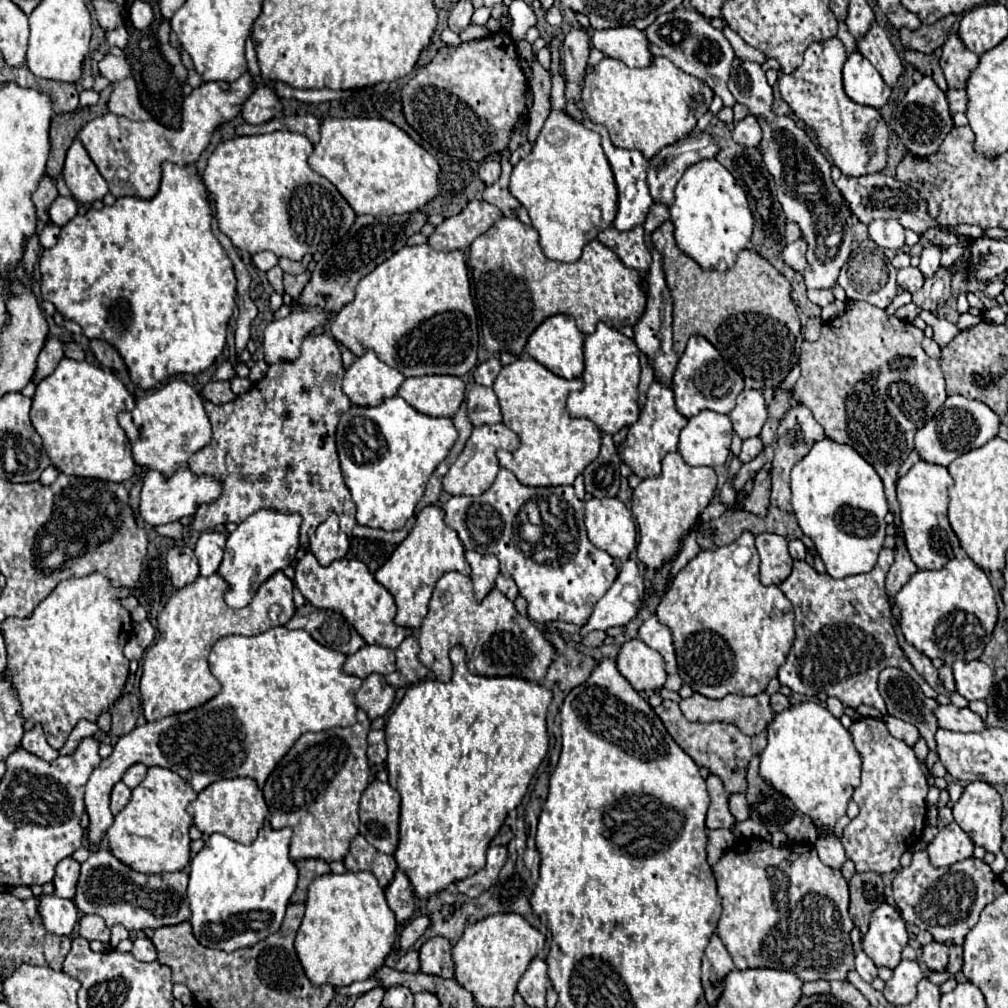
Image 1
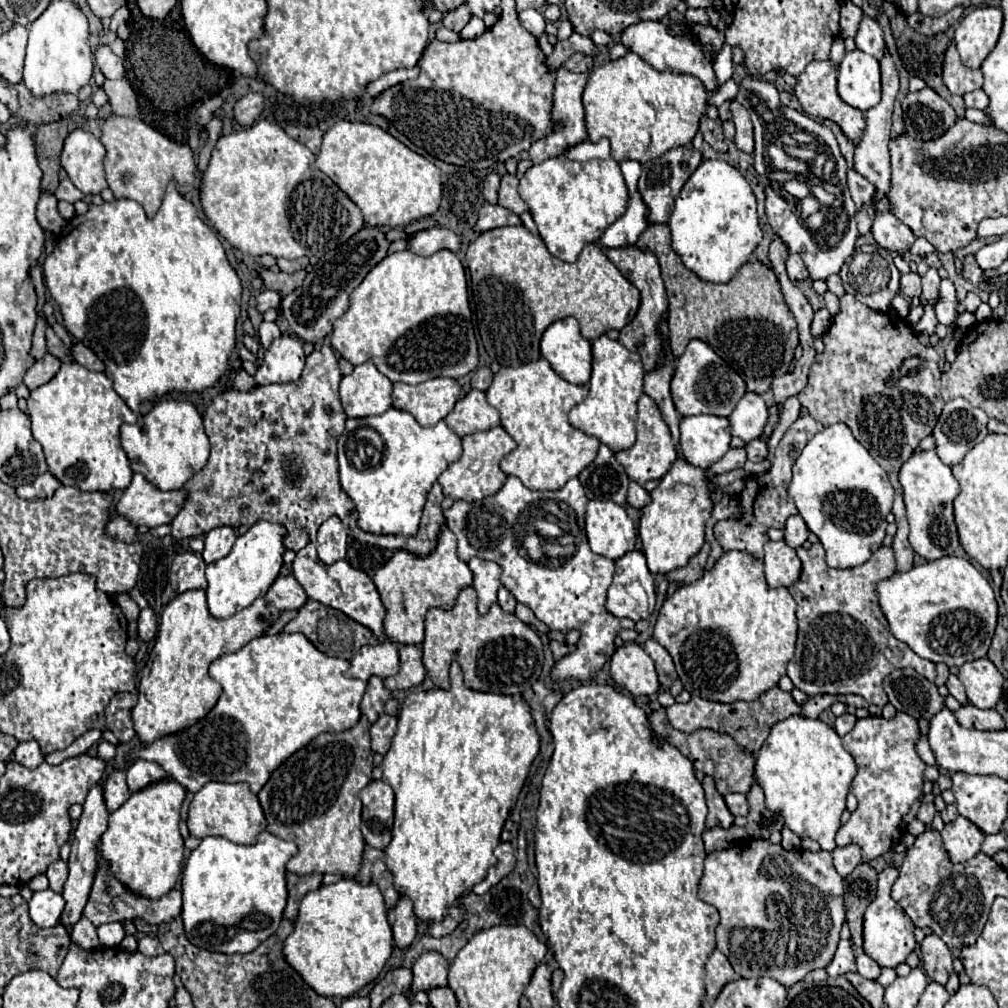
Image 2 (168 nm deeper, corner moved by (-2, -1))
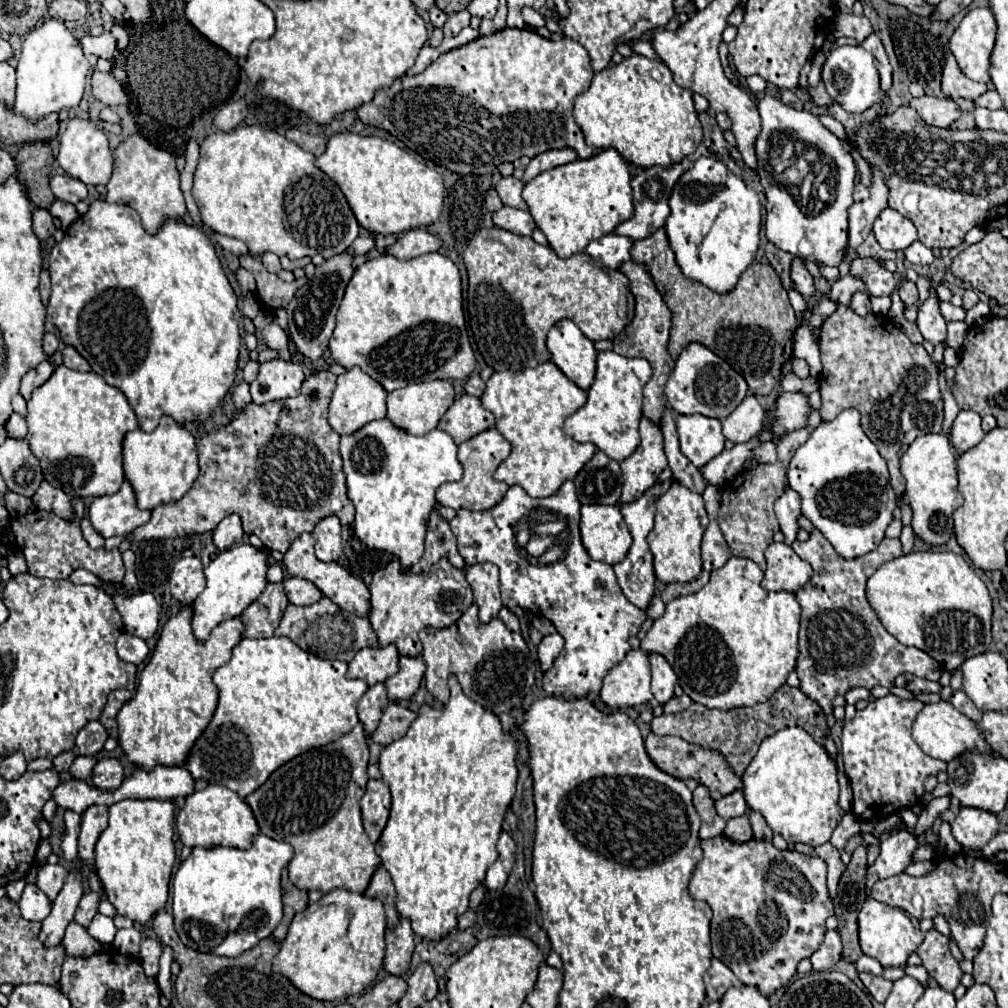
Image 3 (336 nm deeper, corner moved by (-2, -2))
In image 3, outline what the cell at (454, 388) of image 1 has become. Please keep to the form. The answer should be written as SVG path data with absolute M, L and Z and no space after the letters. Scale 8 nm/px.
M449 380L409 384L405 388L399 388L387 394L387 418L391 420L391 424L395 424L395 428L403 428L413 436L423 436L437 426L441 416L453 404L453 398L455 398L455 390Z

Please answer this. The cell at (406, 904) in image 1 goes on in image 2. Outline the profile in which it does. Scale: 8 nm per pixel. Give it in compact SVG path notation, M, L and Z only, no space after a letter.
M401 895L397 905L389 909L389 923L393 929L393 939L397 947L409 947L417 935L417 919L413 913L413 903L407 895Z

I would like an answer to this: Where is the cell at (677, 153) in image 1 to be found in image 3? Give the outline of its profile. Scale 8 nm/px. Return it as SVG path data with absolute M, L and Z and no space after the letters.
M675 164L673 168L661 168L661 166L655 166L655 168L645 168L645 170L639 170L633 180L631 180L631 186L633 186L633 204L635 204L635 214L633 218L629 218L627 222L619 224L613 232L619 232L619 236L627 236L631 238L633 242L635 240L641 240L641 238L647 238L651 236L655 230L663 228L665 226L665 220L669 216L669 196L671 196L671 188L673 184L677 182L677 178L683 174L683 166L681 164Z

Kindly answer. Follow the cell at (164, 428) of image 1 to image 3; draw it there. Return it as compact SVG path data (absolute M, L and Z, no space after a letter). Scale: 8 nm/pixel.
M163 416L153 432L133 430L125 434L123 470L125 480L133 486L139 510L153 510L159 504L177 502L187 494L199 474L195 438L173 418Z

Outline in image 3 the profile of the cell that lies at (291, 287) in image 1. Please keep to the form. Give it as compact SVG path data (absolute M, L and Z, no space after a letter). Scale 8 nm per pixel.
M251 254L239 256L239 260L241 260L241 266L255 276L255 282L257 282L255 296L257 296L257 300L261 300L263 306L277 310L277 308L285 308L289 304L289 300L295 296L295 292L299 288L297 280L283 282L277 274L267 272L265 266Z

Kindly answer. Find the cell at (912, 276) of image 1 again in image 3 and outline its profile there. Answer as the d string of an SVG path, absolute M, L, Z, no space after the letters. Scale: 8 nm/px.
M901 282L899 286L899 298L903 300L905 306L911 306L911 304L917 304L919 302L919 294L917 294L917 286L913 282Z

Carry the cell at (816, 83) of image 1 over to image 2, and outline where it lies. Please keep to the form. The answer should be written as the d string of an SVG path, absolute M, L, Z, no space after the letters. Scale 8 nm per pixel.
M831 59L811 61L805 67L805 71L797 77L797 85L793 87L793 95L799 99L803 113L807 113L813 119L831 119L831 121L835 121L841 127L843 135L857 147L859 139L863 137L863 127L867 125L865 115L863 115L863 111L847 105L839 97L839 93L837 93L837 73L839 73L837 63L833 63Z

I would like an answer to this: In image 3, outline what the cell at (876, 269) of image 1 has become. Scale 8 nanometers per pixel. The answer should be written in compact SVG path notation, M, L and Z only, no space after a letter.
M857 258L857 260L853 260L851 272L865 280L871 296L891 296L891 292L897 286L895 274L881 268L877 258Z

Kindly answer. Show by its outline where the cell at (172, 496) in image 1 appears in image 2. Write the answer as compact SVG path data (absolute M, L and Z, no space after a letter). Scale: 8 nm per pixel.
M135 473L131 485L125 489L117 503L117 513L127 517L135 527L159 527L169 525L171 519L183 509L187 489L159 491L153 483L147 483L143 475Z

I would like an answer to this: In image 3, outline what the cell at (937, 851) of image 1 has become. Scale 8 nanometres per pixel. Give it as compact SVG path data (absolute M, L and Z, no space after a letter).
M963 806L951 828L963 848L983 848L999 832L999 820L993 812Z

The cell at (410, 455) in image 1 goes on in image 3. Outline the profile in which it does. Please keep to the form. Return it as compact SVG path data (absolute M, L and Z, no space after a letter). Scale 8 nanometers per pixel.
M387 418L365 424L355 434L341 438L343 472L347 476L347 496L355 506L353 534L373 550L391 552L399 558L401 572L407 572L423 556L423 540L427 532L429 516L435 508L435 492L443 482L461 480L463 468L457 460L457 444L453 438L435 428L425 436L411 436L405 430L395 428Z

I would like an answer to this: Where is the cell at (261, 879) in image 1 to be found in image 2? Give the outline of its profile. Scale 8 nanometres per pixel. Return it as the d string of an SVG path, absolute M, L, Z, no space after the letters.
M261 831L255 845L237 845L223 837L205 837L197 849L191 851L183 867L183 911L181 919L185 923L187 939L207 951L219 953L249 953L259 947L267 937L271 937L285 911L287 903L287 861L297 853L293 841L283 841L267 831Z

